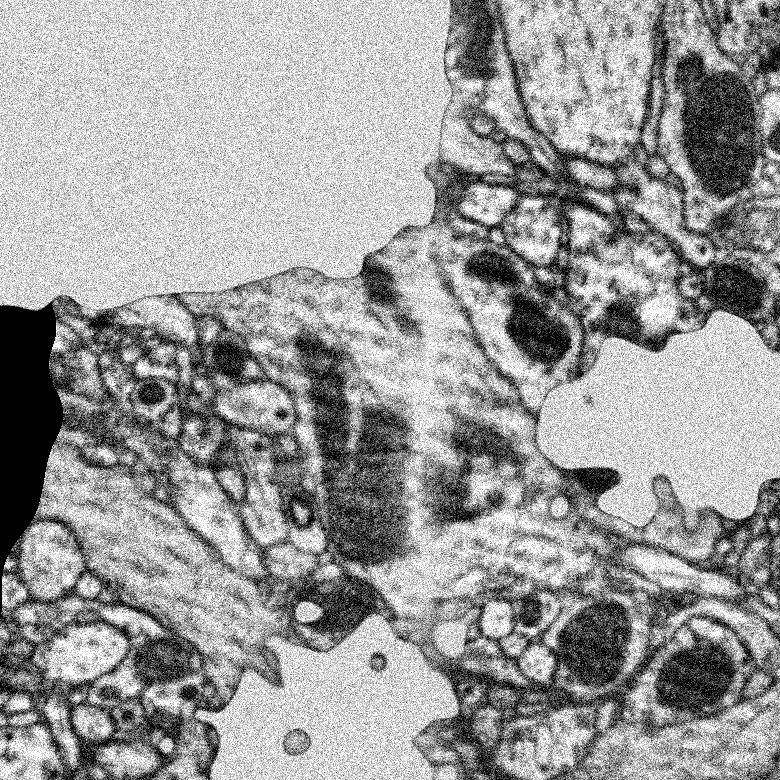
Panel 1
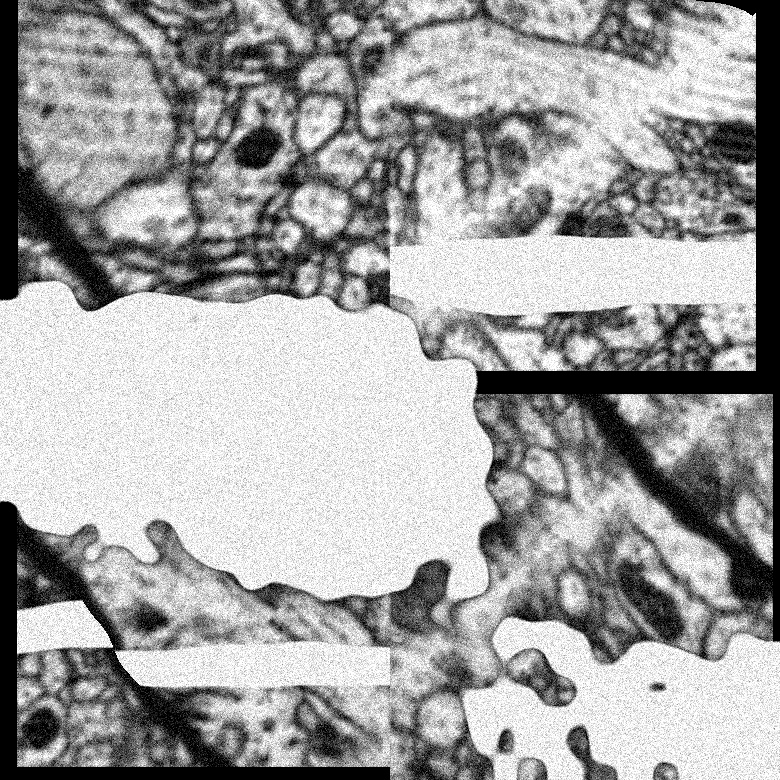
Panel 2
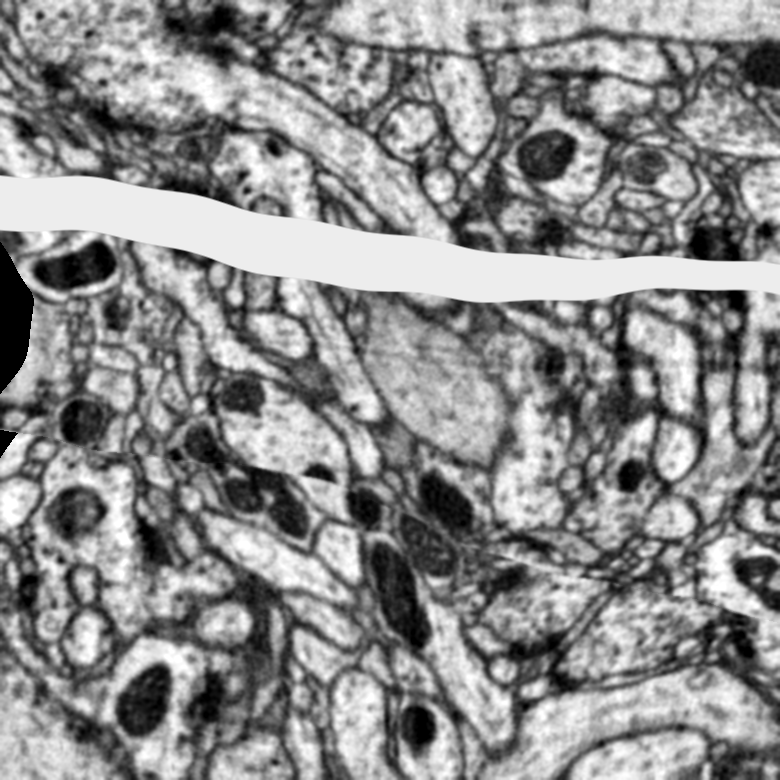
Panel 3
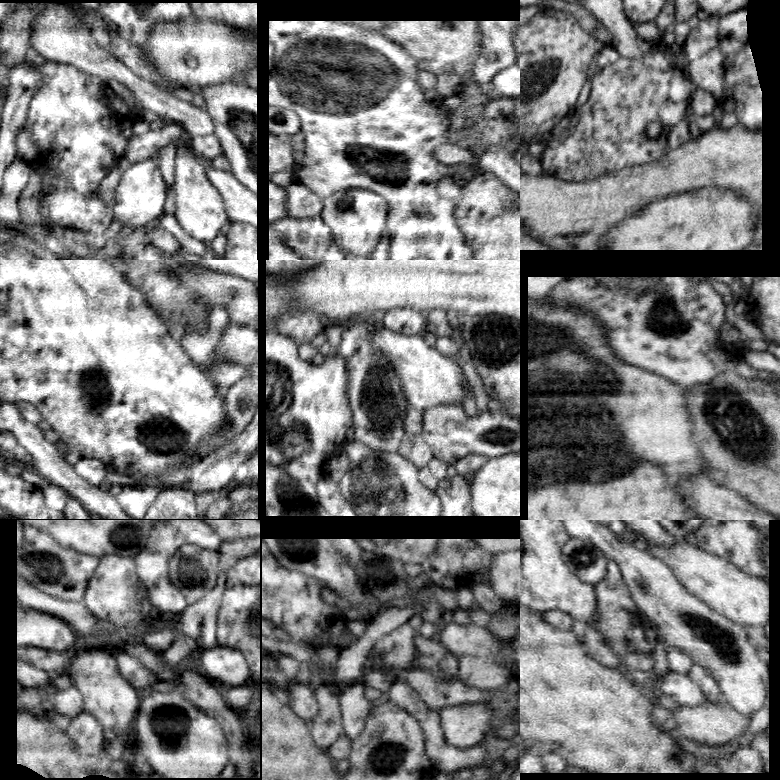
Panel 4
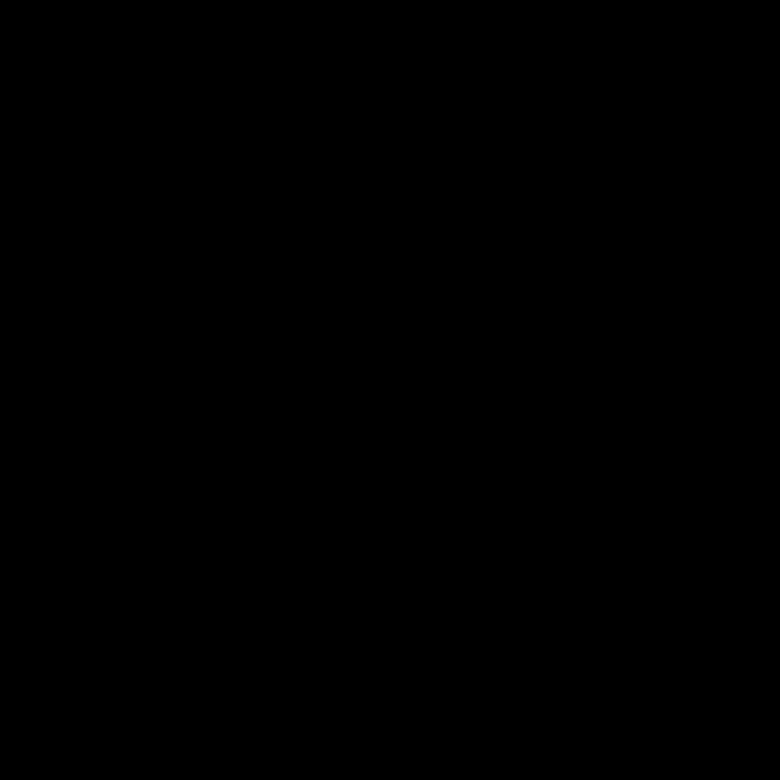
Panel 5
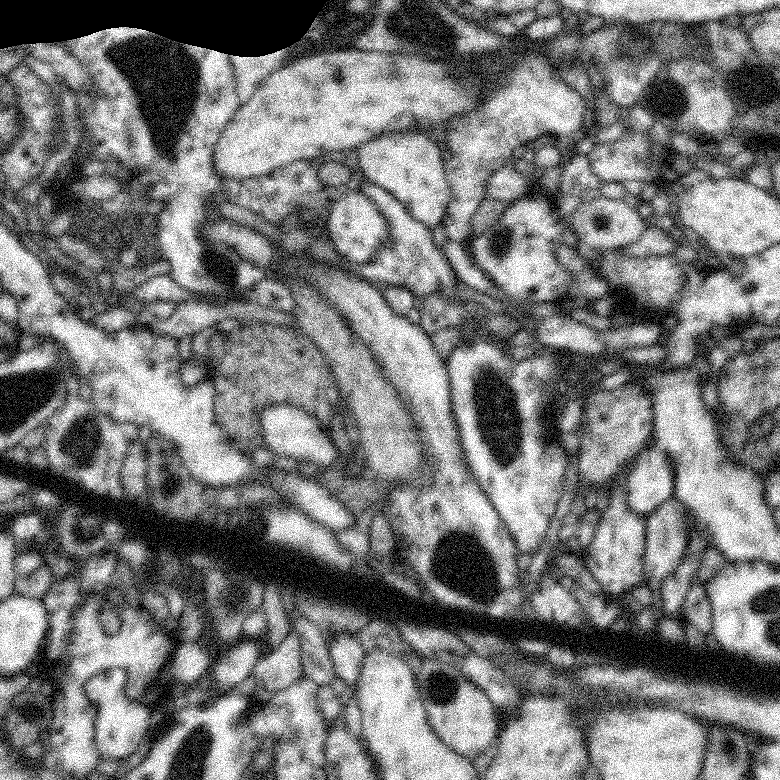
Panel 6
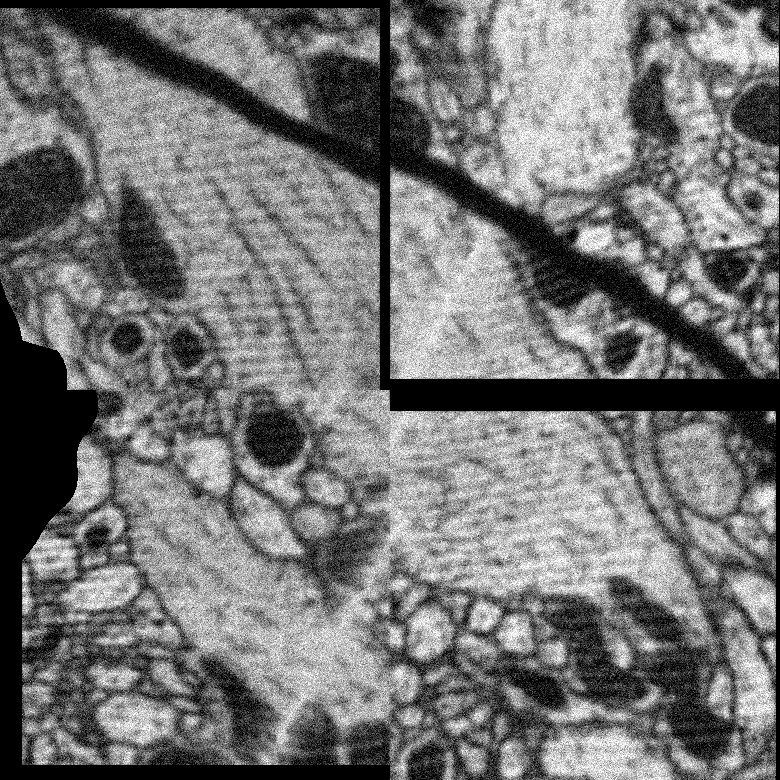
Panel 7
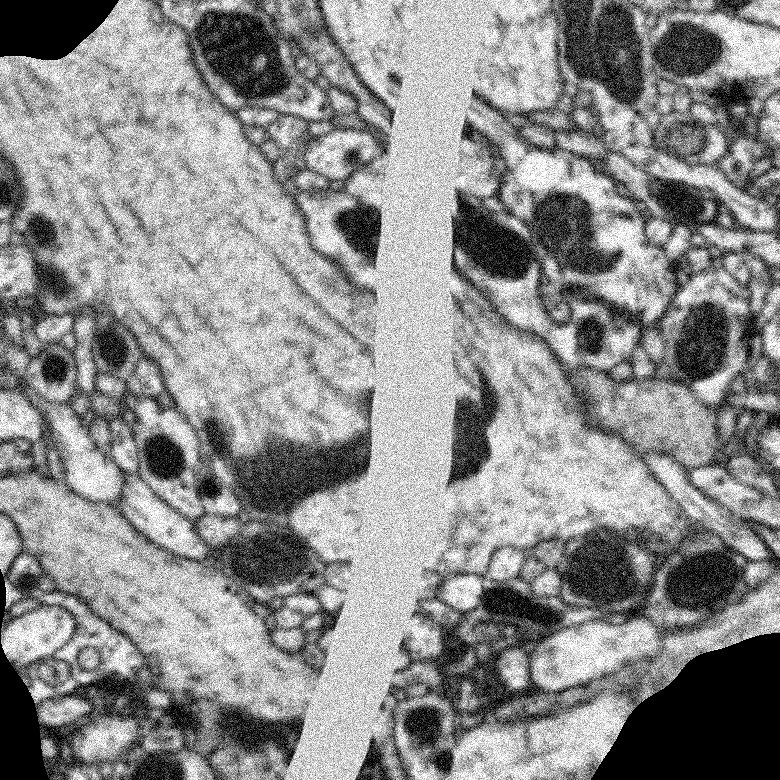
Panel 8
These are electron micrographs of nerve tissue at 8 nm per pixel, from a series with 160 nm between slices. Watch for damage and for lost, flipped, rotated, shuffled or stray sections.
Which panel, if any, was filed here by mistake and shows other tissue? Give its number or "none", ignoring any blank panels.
none

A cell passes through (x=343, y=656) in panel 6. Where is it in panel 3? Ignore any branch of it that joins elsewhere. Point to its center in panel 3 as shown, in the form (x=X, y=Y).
(x=321, y=659)

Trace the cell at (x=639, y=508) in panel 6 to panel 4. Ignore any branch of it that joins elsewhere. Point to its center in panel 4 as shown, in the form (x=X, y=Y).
(x=464, y=726)

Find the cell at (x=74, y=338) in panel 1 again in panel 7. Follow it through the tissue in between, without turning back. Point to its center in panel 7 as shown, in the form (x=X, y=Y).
(x=60, y=331)

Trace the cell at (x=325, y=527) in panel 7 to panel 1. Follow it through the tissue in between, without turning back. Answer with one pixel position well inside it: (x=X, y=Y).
(x=287, y=564)

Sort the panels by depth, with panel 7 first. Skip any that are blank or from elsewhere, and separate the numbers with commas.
7, 8, 1, 4, 2, 3, 6

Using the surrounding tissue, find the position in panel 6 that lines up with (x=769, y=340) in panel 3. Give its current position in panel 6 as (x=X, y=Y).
(x=764, y=346)

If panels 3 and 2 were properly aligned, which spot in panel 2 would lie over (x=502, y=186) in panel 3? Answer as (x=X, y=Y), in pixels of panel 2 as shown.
(x=462, y=335)

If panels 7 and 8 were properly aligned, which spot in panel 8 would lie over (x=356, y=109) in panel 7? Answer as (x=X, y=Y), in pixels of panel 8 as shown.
(x=242, y=64)

